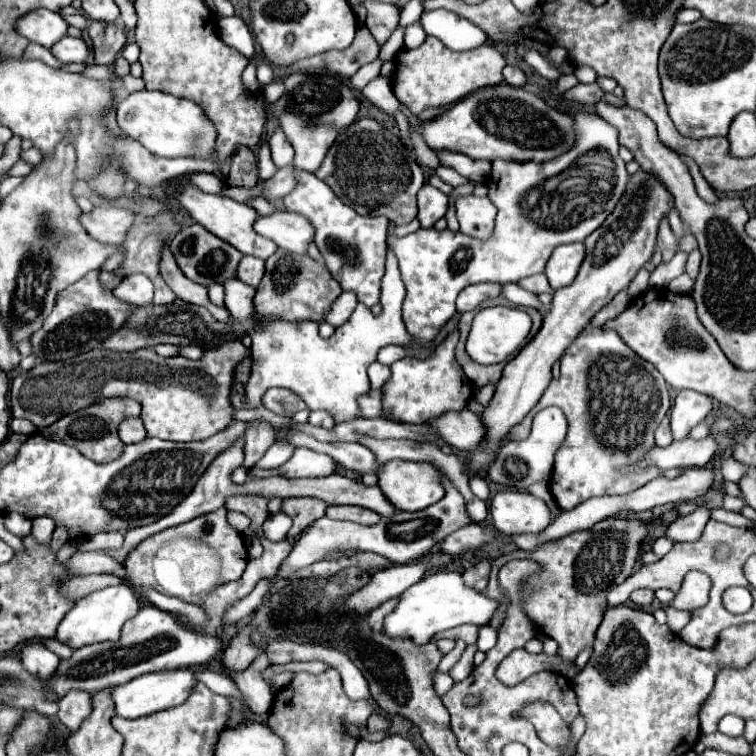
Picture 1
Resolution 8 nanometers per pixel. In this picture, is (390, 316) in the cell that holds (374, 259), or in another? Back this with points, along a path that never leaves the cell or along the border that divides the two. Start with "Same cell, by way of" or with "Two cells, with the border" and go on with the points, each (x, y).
Two cells, with the border (379, 303), (381, 297), (382, 279), (385, 274), (385, 262), (388, 247)

